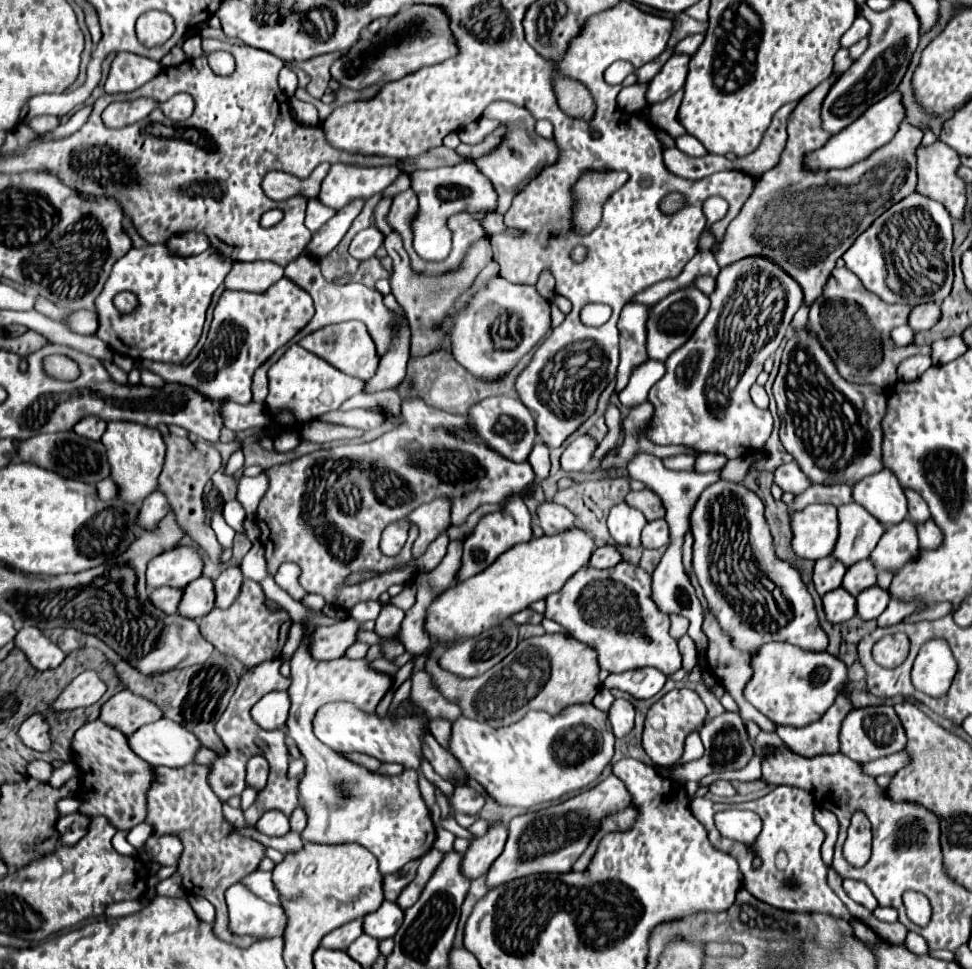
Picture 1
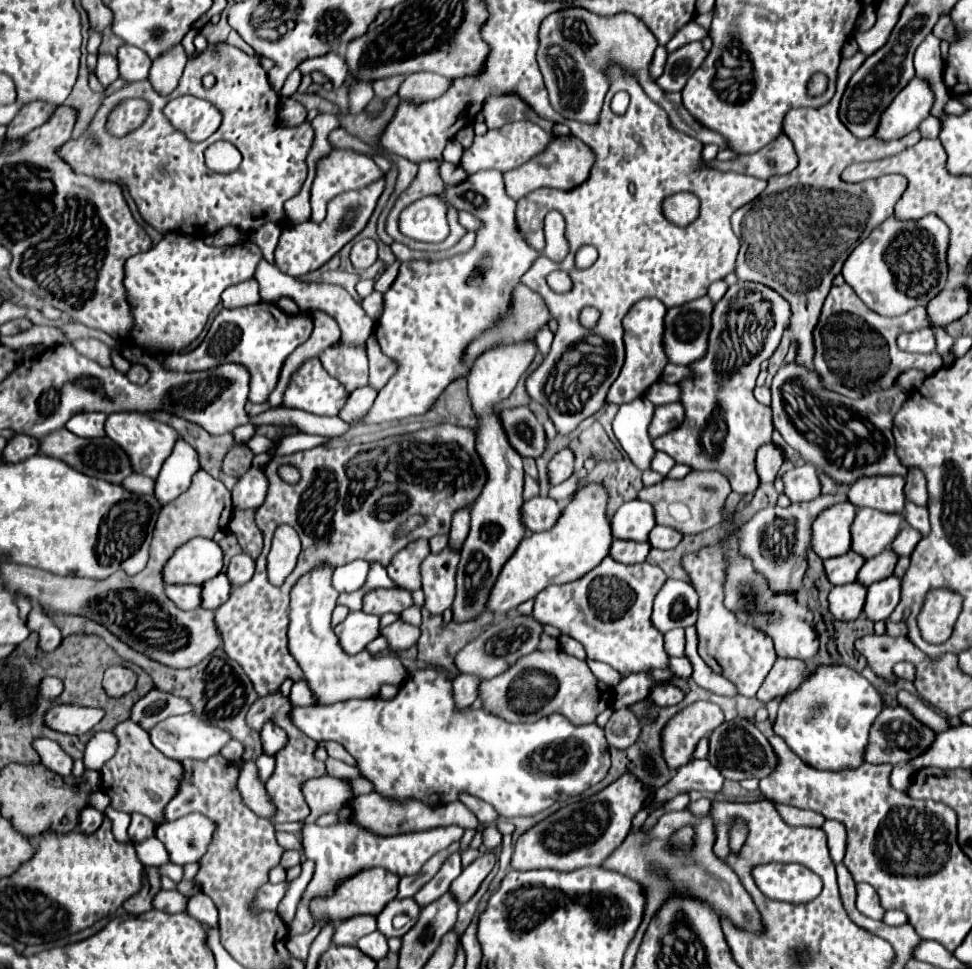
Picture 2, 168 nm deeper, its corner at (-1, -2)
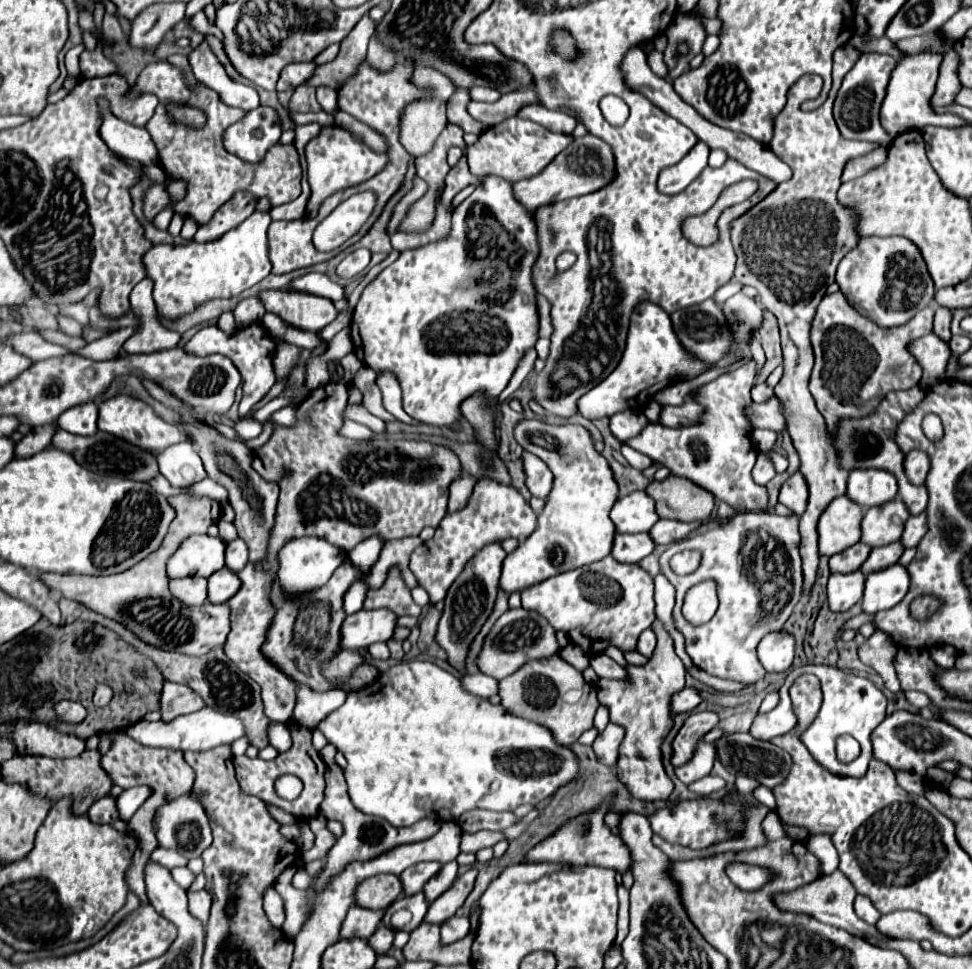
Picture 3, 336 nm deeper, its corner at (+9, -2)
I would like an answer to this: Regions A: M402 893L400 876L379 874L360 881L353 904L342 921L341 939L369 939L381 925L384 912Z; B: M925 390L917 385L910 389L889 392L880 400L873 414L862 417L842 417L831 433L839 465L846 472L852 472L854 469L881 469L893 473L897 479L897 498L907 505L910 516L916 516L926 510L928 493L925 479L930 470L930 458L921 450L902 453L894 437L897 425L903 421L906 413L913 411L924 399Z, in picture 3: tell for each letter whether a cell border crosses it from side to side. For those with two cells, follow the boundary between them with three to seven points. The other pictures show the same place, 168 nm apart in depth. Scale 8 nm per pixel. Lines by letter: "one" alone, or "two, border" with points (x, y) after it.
A: two, border (353, 904), (355, 903), (366, 908), (382, 908), (384, 910)
B: two, border (905, 454), (902, 461), (905, 476), (913, 484), (924, 484)

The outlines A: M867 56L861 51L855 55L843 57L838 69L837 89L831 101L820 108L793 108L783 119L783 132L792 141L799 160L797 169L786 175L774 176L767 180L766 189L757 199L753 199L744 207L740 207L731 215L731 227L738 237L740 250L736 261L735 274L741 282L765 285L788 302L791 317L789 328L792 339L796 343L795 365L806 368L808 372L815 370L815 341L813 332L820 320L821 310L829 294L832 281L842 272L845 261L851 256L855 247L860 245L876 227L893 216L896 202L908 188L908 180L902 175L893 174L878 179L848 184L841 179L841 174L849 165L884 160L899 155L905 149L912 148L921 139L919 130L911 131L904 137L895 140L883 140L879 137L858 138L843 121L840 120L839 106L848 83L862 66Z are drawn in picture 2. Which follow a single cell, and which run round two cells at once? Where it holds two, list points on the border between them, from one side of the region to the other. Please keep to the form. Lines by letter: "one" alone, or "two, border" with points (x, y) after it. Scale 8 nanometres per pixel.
A: one

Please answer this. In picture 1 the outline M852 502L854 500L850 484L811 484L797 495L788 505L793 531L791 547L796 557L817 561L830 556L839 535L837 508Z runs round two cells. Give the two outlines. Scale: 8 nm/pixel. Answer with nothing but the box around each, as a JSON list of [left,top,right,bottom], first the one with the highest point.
[[788,484,854,512],[790,504,839,561]]

